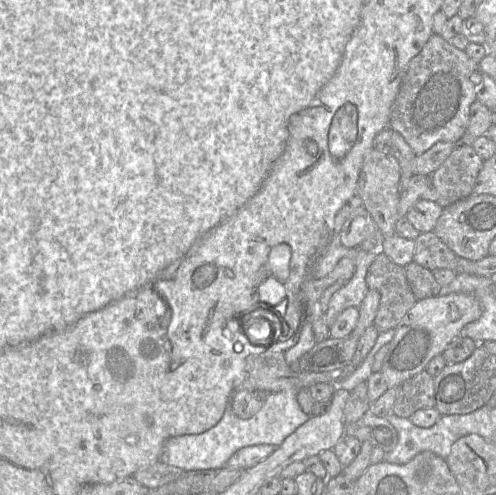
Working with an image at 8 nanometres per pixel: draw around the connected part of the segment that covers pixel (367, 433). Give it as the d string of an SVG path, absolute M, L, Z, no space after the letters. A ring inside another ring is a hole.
M368 411L358 421L345 424L345 435L353 436L360 442L368 441L373 447L381 448L386 454L398 443L398 432L391 422Z

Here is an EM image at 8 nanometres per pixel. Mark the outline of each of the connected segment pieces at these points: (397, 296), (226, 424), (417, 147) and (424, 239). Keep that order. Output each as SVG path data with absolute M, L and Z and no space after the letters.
M378 250L376 259L368 269L366 283L369 290L380 294L374 327L379 333L395 329L417 301L407 281L404 267Z
M286 390L268 394L263 407L247 420L240 419L232 412L230 398L223 417L211 429L201 434L169 438L164 444L161 461L185 472L206 471L224 468L231 456L242 448L260 444L280 446L288 436L311 417L299 406L298 391Z
M433 33L406 67L390 109L389 128L403 136L415 155L424 153L439 141L465 141L470 106L476 100L480 79L479 63L441 35Z
M433 231L420 233L415 242L413 261L431 271L450 269L458 273L459 256Z

